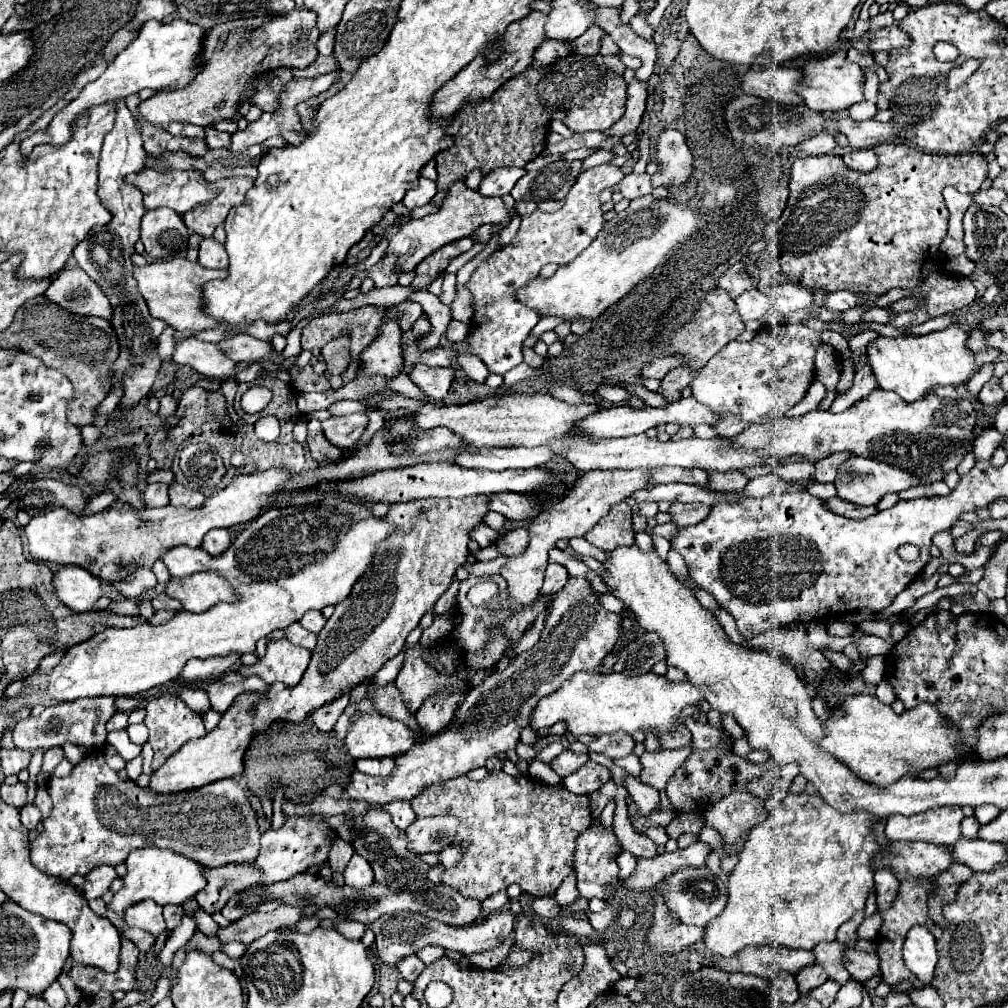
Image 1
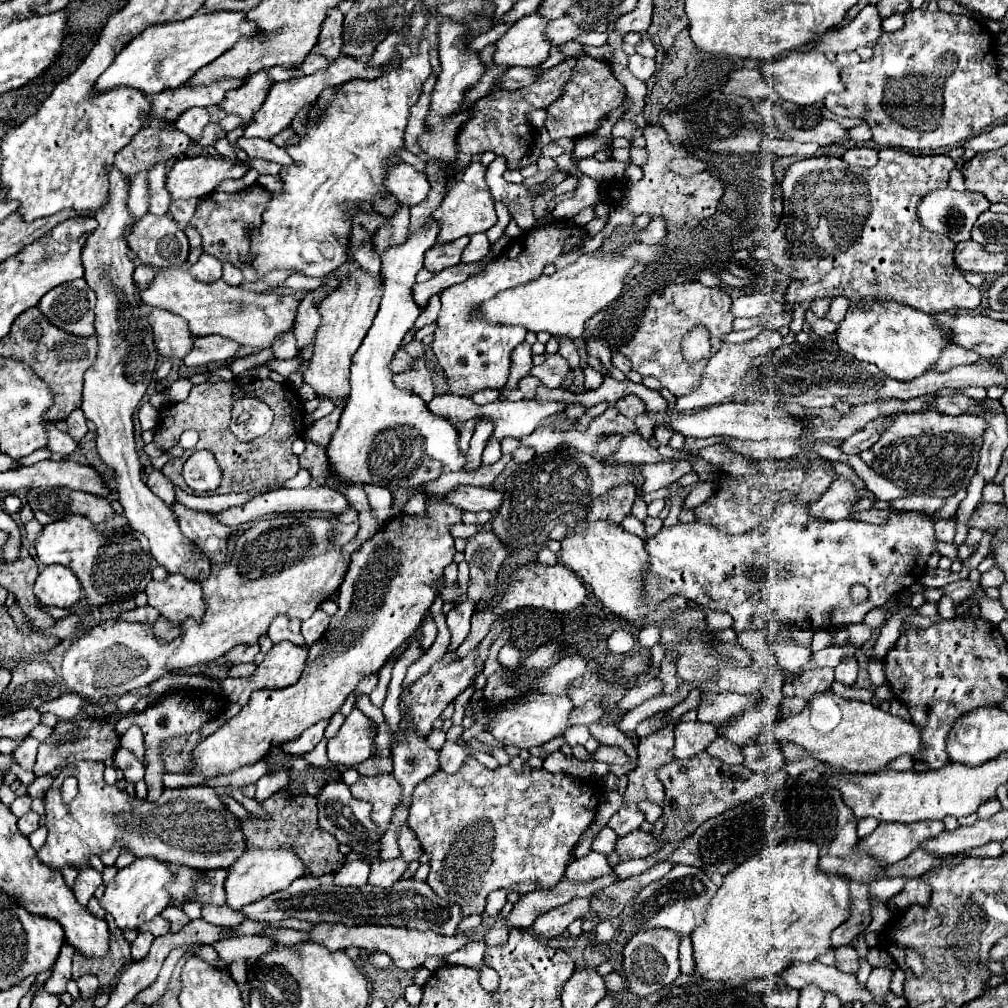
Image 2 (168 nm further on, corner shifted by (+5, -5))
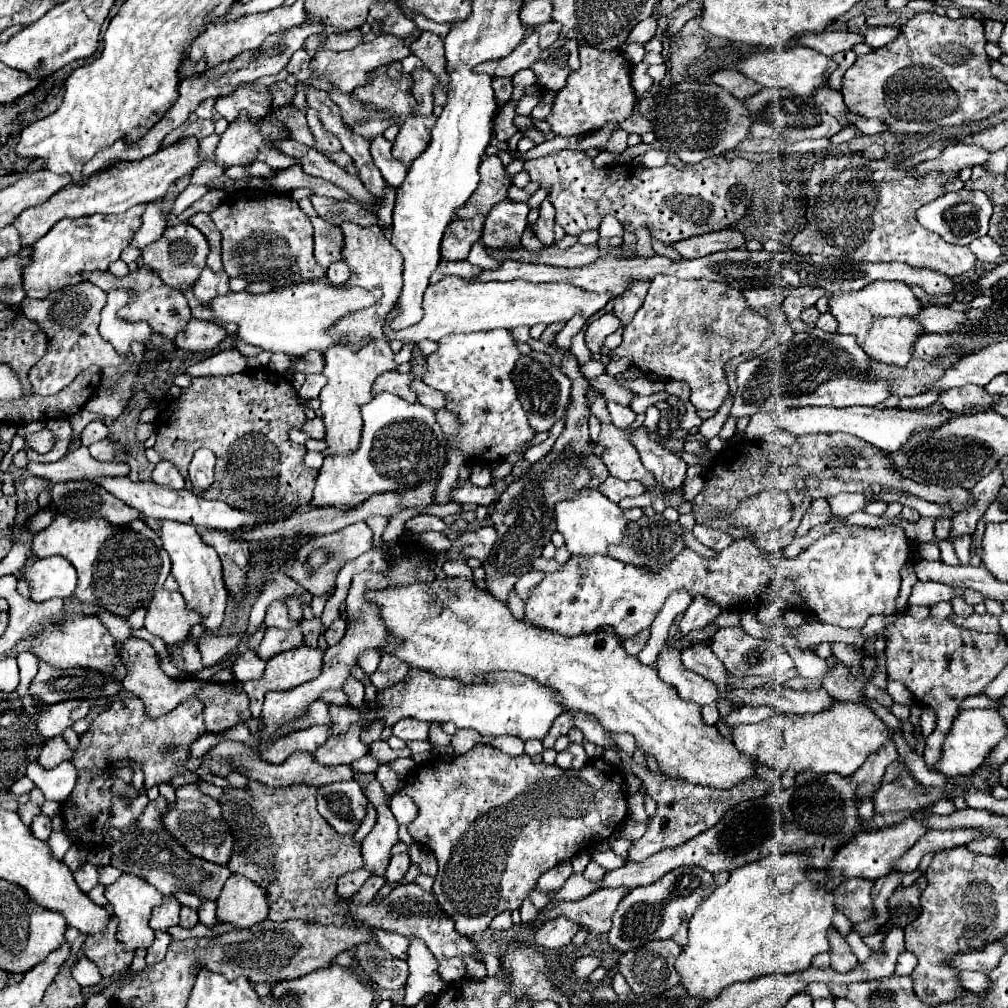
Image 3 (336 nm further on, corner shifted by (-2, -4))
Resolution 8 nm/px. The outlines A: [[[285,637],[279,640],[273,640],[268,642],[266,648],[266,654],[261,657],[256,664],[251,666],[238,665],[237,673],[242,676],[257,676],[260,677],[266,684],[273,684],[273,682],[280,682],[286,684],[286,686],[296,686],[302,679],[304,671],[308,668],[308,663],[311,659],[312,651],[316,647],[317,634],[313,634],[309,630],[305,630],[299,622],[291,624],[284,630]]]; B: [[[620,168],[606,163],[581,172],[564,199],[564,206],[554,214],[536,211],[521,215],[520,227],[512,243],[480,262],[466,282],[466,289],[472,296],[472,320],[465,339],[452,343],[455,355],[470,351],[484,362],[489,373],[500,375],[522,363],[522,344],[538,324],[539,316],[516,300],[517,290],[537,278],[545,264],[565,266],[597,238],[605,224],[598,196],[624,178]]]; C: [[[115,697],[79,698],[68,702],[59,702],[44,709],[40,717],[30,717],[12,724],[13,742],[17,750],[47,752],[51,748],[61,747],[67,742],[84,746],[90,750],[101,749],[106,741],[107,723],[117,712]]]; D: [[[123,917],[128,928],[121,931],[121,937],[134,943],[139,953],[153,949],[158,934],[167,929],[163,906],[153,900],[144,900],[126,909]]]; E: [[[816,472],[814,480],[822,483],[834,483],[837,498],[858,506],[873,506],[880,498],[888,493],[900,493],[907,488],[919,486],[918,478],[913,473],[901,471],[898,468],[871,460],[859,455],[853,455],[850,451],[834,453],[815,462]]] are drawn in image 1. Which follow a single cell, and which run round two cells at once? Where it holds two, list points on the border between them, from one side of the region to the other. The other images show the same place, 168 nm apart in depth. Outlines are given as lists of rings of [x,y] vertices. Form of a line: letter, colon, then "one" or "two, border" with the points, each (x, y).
A: two, border (285, 637), (298, 645), (311, 651)
B: one
C: one
D: two, border (128, 928), (138, 927), (145, 929), (155, 937)
E: two, border (853, 455), (837, 468), (834, 482)

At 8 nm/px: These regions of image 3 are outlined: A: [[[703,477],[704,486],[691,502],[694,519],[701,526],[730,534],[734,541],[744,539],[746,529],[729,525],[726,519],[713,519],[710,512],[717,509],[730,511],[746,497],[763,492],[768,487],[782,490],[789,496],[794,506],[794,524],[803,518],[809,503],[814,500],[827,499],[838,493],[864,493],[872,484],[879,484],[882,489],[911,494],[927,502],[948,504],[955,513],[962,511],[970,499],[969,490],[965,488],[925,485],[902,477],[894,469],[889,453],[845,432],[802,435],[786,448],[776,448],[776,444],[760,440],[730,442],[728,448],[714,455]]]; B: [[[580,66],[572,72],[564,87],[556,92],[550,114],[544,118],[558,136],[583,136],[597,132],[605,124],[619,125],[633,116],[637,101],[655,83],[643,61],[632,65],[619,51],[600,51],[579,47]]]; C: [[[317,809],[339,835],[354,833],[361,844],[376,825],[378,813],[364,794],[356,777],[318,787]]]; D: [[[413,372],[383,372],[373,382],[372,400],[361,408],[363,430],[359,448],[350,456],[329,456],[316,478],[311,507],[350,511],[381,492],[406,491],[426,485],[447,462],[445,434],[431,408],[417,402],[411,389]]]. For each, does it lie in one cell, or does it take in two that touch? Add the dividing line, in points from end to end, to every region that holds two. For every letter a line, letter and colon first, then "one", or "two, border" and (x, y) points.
A: one
B: two, border (633, 65), (629, 72), (629, 80), (637, 100)
C: two, border (369, 801), (365, 805), (365, 814), (355, 832)
D: two, border (373, 396), (379, 392), (387, 391), (407, 401), (416, 401)

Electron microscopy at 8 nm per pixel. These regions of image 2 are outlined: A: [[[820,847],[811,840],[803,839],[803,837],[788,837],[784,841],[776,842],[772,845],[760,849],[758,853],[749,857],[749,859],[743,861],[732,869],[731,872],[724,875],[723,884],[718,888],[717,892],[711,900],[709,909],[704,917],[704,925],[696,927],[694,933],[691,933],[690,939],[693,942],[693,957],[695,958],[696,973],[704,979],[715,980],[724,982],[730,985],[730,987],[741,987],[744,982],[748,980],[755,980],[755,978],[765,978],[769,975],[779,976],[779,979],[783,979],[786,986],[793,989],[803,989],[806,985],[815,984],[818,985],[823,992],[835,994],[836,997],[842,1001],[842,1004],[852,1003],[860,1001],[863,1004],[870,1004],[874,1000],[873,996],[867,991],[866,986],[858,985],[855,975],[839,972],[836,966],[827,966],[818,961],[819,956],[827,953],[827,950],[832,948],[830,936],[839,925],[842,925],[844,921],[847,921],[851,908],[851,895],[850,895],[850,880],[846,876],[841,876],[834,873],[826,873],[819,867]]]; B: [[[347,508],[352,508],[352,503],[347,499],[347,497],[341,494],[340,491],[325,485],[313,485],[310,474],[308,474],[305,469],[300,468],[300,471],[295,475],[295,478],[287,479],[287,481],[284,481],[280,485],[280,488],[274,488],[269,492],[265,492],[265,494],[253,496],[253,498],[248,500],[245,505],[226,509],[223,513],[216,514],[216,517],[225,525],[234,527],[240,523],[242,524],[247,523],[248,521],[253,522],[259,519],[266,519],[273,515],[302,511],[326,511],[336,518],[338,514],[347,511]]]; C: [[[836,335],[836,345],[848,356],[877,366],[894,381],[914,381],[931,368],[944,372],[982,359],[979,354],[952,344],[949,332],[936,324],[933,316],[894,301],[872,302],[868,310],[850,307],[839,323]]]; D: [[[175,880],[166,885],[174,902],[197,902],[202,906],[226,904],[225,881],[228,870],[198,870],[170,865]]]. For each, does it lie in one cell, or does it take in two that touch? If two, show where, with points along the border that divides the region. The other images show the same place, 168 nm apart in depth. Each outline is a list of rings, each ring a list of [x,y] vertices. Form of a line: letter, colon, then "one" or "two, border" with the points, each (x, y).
A: two, border (817, 960), (806, 962), (795, 960), (777, 975)
B: two, border (312, 485), (296, 488), (280, 488)
C: two, border (951, 343), (940, 353), (935, 363), (936, 367)
D: one

